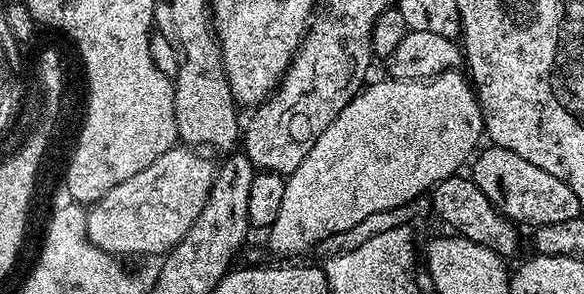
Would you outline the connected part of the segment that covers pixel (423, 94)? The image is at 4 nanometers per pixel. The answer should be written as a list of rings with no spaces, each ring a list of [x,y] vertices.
[[[460,71],[440,73],[437,77],[429,77],[427,81],[383,79],[384,81],[374,82],[375,80],[373,80],[367,87],[361,89],[360,94],[353,101],[346,103],[346,107],[342,107],[342,111],[334,119],[334,123],[330,123],[330,127],[326,127],[326,131],[322,131],[322,135],[318,135],[318,143],[314,143],[314,147],[310,147],[310,155],[306,155],[306,159],[302,159],[302,163],[298,163],[298,167],[293,173],[287,174],[286,191],[282,195],[282,208],[278,211],[278,219],[266,233],[269,247],[280,256],[277,258],[299,258],[296,257],[299,253],[304,253],[307,249],[315,250],[317,243],[322,239],[326,239],[330,235],[338,235],[338,231],[347,231],[348,228],[357,225],[361,219],[375,215],[377,211],[390,211],[394,207],[407,205],[408,202],[425,196],[439,181],[453,176],[459,170],[456,168],[464,160],[467,162],[477,152],[478,146],[481,144],[481,142],[479,143],[480,137],[482,141],[485,136],[484,115],[480,110],[480,101],[476,97],[471,80],[463,72],[461,73]]]

